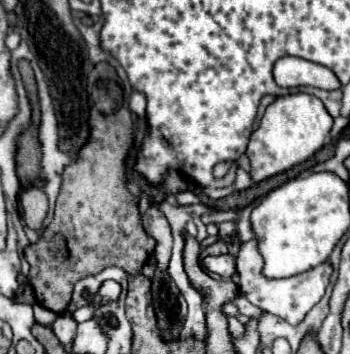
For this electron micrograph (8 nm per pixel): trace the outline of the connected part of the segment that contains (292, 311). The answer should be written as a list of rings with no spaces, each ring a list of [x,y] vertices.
[[[256,241],[242,243],[238,253],[238,277],[240,277],[240,291],[260,309],[274,313],[282,319],[286,319],[290,325],[296,325],[304,319],[304,315],[322,299],[324,289],[328,285],[332,267],[328,263],[322,263],[306,273],[288,277],[288,279],[268,279],[262,275],[262,257],[256,249]]]

